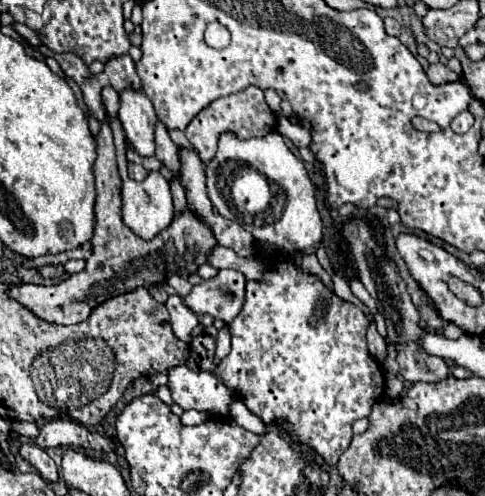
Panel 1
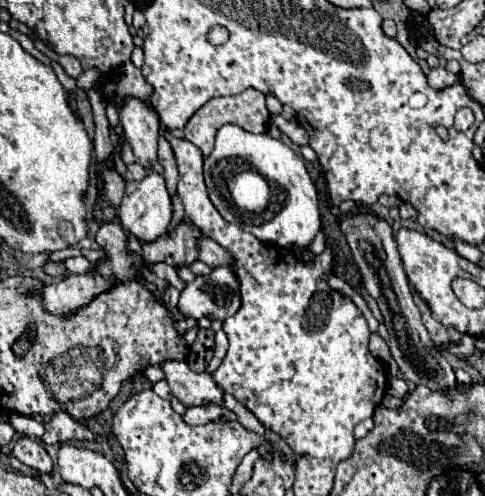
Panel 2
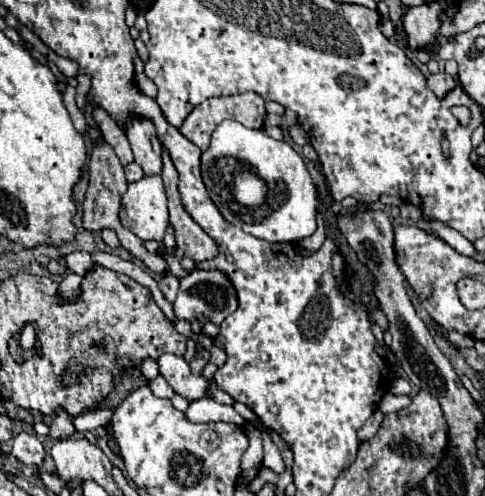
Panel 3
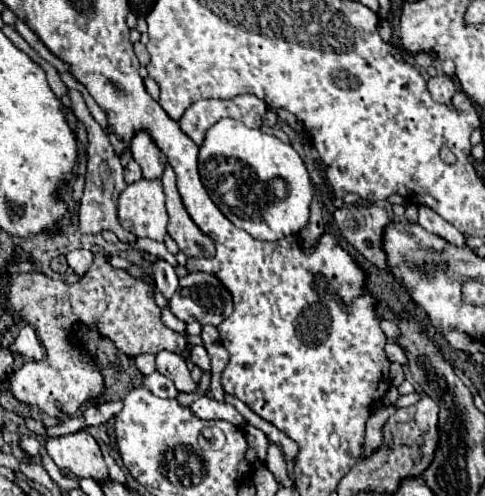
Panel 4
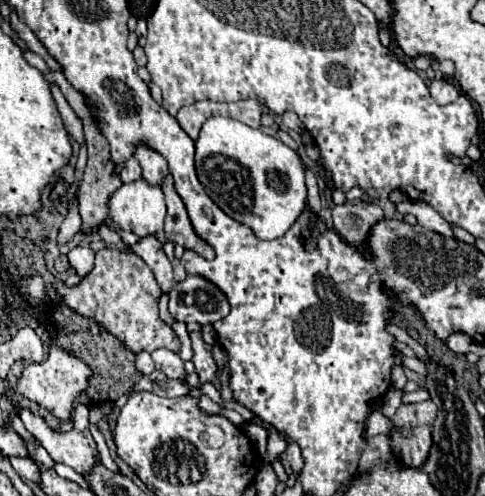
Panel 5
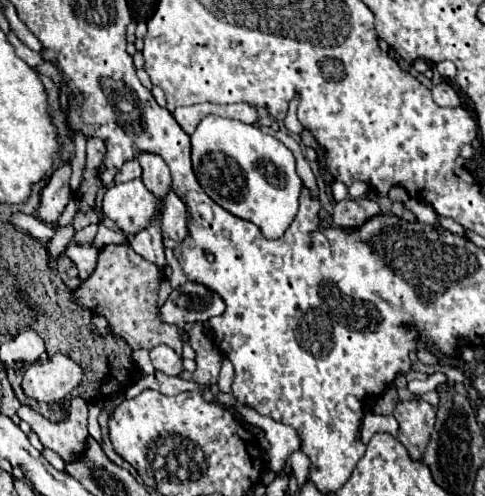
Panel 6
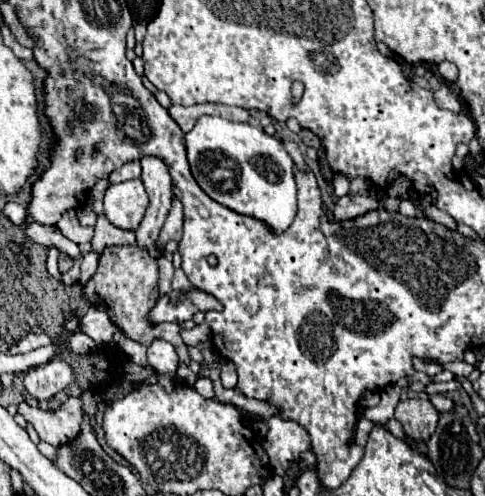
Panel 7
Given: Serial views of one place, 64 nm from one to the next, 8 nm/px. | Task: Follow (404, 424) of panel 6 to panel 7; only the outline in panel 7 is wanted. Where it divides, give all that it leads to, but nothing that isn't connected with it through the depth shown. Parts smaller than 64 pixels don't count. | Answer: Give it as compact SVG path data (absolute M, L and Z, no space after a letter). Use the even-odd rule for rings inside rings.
M412 398L398 402L394 418L402 418L406 438L410 438L418 446L424 444L434 432L438 422L438 410L430 404L428 398Z

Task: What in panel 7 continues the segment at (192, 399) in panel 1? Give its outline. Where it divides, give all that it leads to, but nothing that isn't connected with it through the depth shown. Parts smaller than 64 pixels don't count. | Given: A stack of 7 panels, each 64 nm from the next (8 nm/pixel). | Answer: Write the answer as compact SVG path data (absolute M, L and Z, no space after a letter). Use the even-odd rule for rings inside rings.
M156 340L150 348L148 348L148 364L160 372L160 374L166 374L166 376L174 376L178 366L180 366L180 360L172 348L172 344L164 342L164 340Z

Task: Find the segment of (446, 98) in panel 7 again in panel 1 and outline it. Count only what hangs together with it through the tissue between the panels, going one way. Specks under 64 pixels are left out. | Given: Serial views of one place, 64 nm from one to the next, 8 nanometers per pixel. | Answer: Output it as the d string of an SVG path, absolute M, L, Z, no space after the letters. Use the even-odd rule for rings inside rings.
M436 62L436 64L430 64L430 68L428 68L428 80L430 80L432 84L446 84L446 82L456 82L456 80L460 80L460 76L454 74L452 70L448 70L446 64Z

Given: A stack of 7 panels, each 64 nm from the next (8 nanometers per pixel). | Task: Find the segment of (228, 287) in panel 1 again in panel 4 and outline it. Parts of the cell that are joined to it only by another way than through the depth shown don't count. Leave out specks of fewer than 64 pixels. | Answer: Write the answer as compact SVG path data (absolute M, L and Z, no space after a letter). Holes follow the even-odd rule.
M190 272L180 278L180 286L170 300L172 314L182 322L200 322L218 326L232 314L232 294L216 276Z

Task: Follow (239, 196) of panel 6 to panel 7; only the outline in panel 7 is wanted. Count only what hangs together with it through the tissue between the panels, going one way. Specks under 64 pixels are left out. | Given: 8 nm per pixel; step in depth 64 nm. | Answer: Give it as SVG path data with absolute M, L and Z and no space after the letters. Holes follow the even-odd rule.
M202 116L186 134L186 152L196 182L212 200L268 224L276 234L292 224L298 186L294 180L294 162L278 138L268 136L252 124Z

